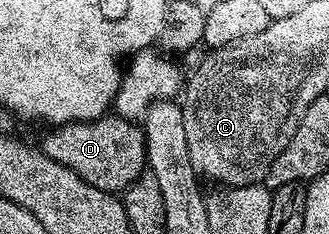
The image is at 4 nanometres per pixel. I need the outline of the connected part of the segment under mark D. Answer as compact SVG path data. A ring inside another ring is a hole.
M104 114L97 120L52 127L43 136L41 150L53 162L69 166L73 174L85 178L89 186L112 194L122 194L147 168L147 140L138 123L117 114Z

